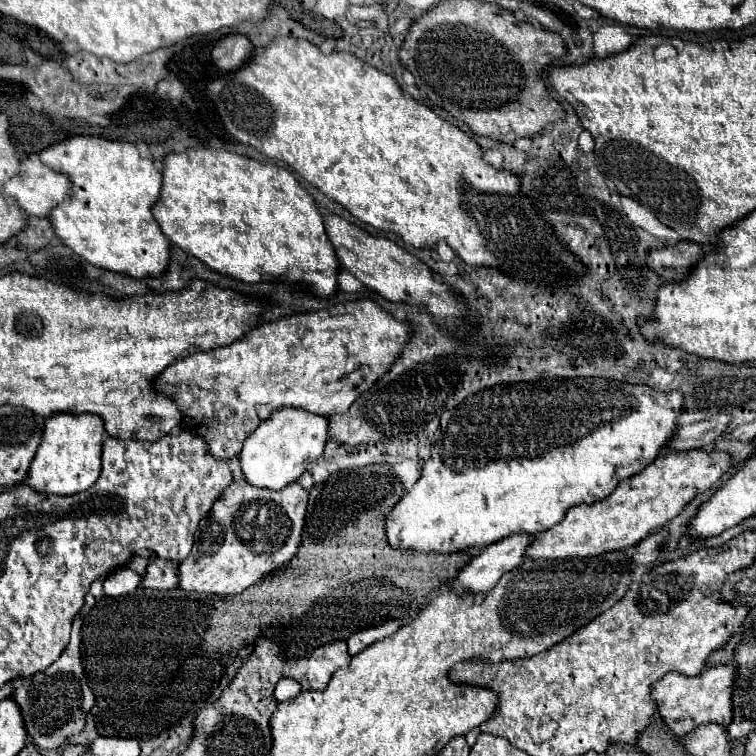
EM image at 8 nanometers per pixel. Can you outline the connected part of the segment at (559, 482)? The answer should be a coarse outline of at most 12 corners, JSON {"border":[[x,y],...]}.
{"border":[[500,384],[440,416],[392,548],[540,534],[666,446],[678,390]]}

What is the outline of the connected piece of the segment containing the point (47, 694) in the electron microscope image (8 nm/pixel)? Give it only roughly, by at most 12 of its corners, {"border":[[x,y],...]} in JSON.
{"border":[[82,619],[64,654],[14,680],[28,738],[62,750],[94,696],[80,664]]}

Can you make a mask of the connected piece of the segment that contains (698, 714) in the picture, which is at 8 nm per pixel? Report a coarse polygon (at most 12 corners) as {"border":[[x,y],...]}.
{"border":[[734,664],[652,684],[668,730],[728,726]]}

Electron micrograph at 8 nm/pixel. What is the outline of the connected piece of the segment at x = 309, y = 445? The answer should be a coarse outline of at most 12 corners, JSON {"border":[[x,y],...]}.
{"border":[[280,408],[238,456],[244,480],[282,490],[322,456],[328,418]]}

